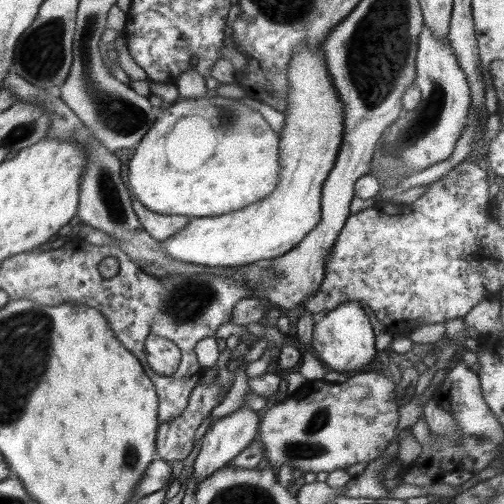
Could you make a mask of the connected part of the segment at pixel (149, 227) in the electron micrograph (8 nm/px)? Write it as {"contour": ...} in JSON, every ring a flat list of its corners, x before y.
{"contour":[[132,198,132,208,142,224,142,228,155,238,156,240,163,241,170,236,175,235,178,230,186,227,190,217,182,215,163,215,157,212,148,210,138,199]]}

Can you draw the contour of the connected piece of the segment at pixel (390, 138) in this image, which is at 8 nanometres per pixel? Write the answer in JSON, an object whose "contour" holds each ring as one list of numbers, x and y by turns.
{"contour":[[426,28,422,29,418,39,414,85,421,90,421,102,414,110,402,112,379,140,384,150,397,157,402,165,399,171,403,179,450,158,462,130,468,124,471,107,470,84,458,64,456,52,452,52,450,40,438,40]]}

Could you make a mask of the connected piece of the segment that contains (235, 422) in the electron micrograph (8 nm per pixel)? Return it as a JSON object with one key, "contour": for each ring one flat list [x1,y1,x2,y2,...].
{"contour":[[248,406,237,409,236,411,219,418,212,424,204,437,201,439,201,448,194,461,194,471,192,472,192,482,198,487,202,481,206,480,213,472,228,466,230,460,234,460,243,448,255,441,259,437,260,419,258,415]]}

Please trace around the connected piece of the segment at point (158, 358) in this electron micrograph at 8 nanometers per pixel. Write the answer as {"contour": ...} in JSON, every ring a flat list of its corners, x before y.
{"contour":[[162,335,148,336,144,341,145,365,158,375,171,376,176,373,182,361,182,354,177,344,172,340,162,338]]}

